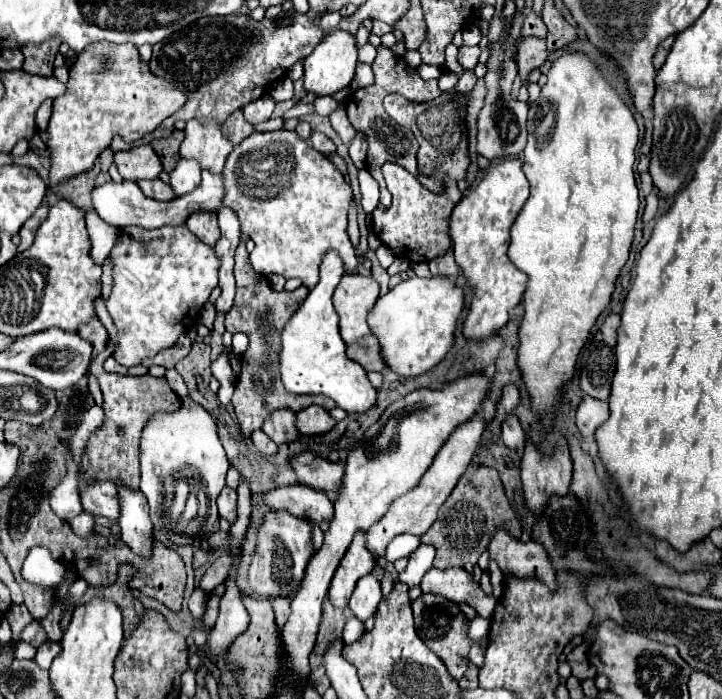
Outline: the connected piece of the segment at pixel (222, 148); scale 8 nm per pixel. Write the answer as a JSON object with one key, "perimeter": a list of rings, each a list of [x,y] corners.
{"perimeter":[[[189,120],[185,128],[185,140],[181,142],[181,158],[197,160],[203,170],[213,174],[221,174],[225,160],[233,144],[221,134],[221,126],[217,122],[199,124],[197,120]]]}

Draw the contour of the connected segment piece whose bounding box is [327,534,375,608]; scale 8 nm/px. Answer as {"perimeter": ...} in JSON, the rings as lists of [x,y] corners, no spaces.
{"perimeter":[[[357,534],[331,580],[327,598],[331,600],[333,606],[343,608],[349,604],[357,580],[373,570],[373,562],[375,562],[373,556],[365,548],[365,534]]]}

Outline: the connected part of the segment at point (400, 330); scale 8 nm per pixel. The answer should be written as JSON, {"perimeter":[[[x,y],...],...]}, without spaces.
{"perimeter":[[[407,278],[369,310],[367,324],[377,336],[383,362],[399,376],[419,376],[437,366],[453,346],[453,330],[463,310],[463,290],[447,278]]]}

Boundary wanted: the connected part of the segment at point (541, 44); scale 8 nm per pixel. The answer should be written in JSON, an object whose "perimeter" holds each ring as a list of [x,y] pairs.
{"perimeter":[[[525,38],[523,44],[519,46],[517,54],[517,68],[519,68],[519,78],[523,84],[529,82],[529,74],[539,68],[547,60],[547,46],[545,40],[539,38]]]}

